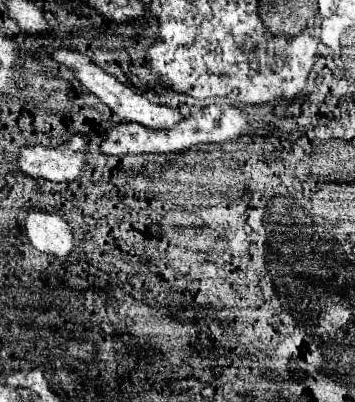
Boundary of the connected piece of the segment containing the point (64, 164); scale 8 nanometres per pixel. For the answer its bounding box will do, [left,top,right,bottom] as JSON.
[16,136,86,182]

